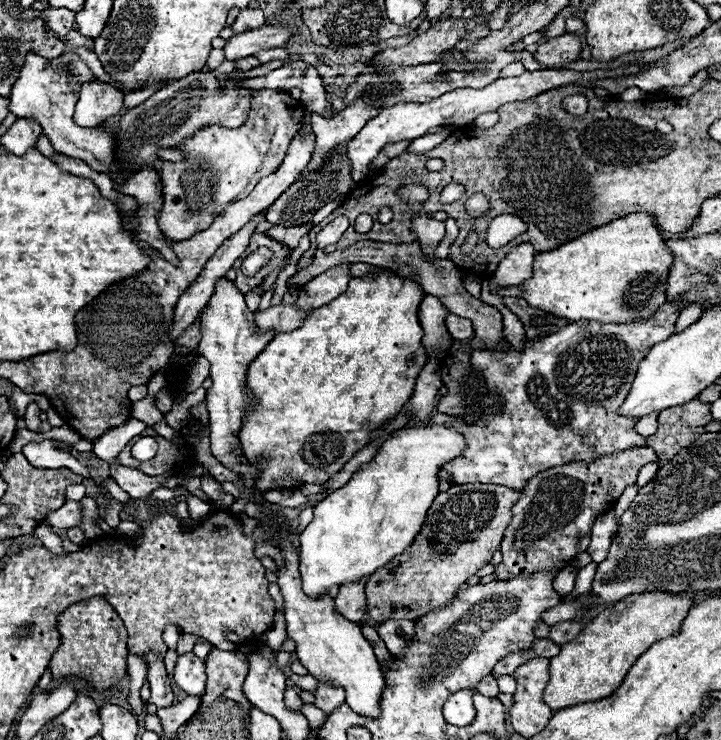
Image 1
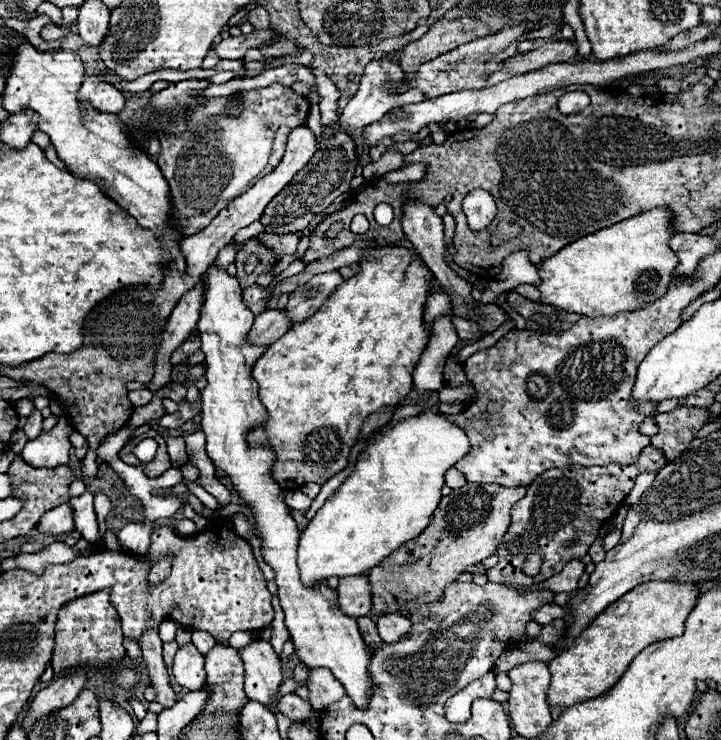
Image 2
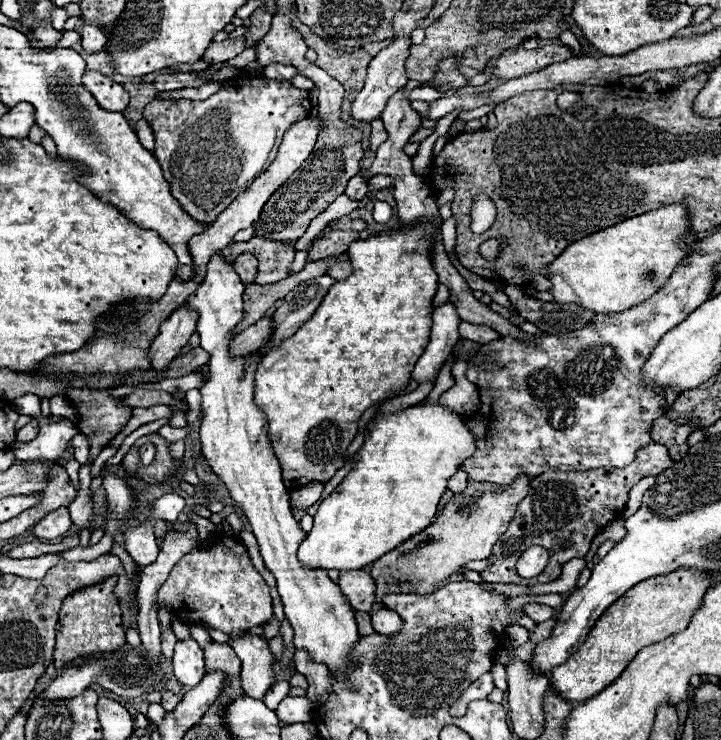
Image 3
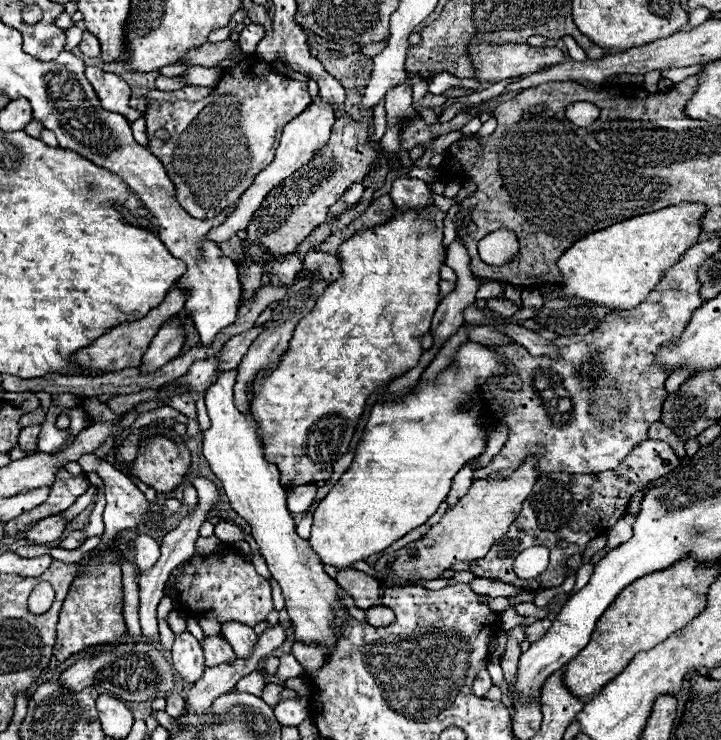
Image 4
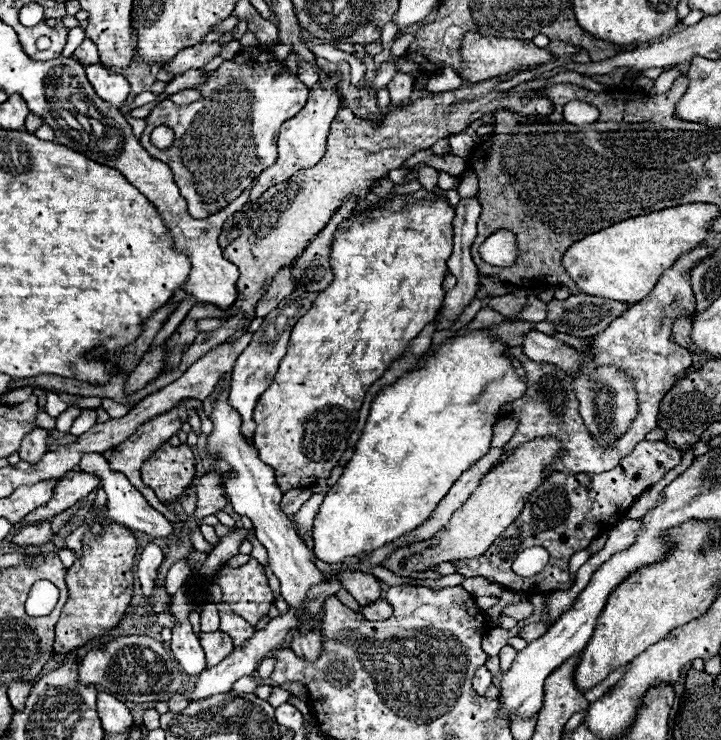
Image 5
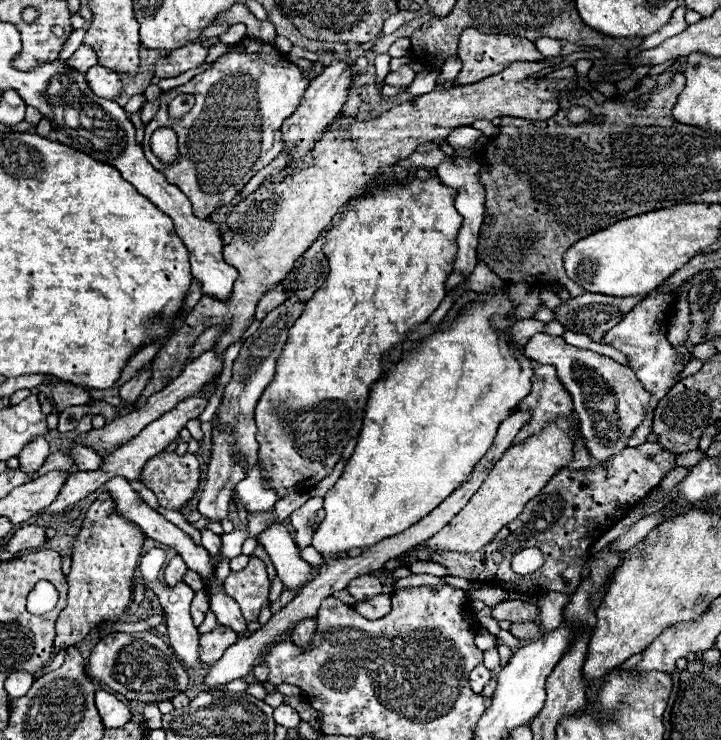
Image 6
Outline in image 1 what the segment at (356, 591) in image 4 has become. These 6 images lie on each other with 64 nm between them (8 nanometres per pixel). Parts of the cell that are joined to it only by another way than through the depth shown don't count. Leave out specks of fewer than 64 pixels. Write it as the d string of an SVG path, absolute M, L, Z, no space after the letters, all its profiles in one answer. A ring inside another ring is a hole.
M356 580L350 584L340 586L340 592L336 596L336 610L354 622L360 622L366 614L366 592L364 592L366 582Z

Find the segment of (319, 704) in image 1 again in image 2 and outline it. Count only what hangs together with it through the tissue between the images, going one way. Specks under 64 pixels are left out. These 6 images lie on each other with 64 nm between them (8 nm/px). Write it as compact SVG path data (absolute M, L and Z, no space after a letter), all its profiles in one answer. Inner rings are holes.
M308 668L308 692L314 710L324 710L328 704L344 696L344 686L334 680L326 668Z

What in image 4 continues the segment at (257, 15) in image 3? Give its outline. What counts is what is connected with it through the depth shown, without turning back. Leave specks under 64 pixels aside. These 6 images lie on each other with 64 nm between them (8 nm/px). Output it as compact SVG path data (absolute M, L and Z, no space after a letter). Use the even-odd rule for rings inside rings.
M248 24L242 32L240 32L240 38L238 38L238 44L240 44L240 50L242 52L254 52L256 50L256 44L258 40L264 36L264 30L260 26L254 26L254 24Z

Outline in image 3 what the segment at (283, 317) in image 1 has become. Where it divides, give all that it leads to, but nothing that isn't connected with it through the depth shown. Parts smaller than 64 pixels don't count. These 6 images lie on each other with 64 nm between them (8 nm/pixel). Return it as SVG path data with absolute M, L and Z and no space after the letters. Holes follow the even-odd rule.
M260 318L254 326L246 328L244 332L236 334L230 342L230 354L234 358L238 356L246 356L258 348L262 348L272 332L272 320L270 318Z

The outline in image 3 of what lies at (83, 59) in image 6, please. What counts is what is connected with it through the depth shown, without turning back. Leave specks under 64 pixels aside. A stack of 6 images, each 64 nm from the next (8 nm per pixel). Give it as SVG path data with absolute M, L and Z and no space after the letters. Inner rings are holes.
M88 24L82 26L82 48L86 52L96 54L104 48L104 44L106 44L106 32L102 28L88 26Z

